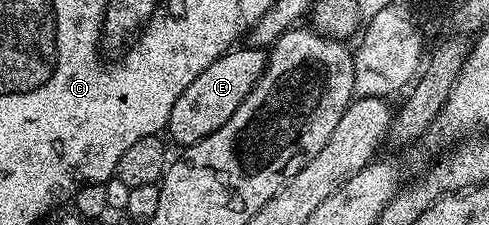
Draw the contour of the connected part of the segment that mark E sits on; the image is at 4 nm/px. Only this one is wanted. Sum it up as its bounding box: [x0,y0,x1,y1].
[167,48,268,147]

